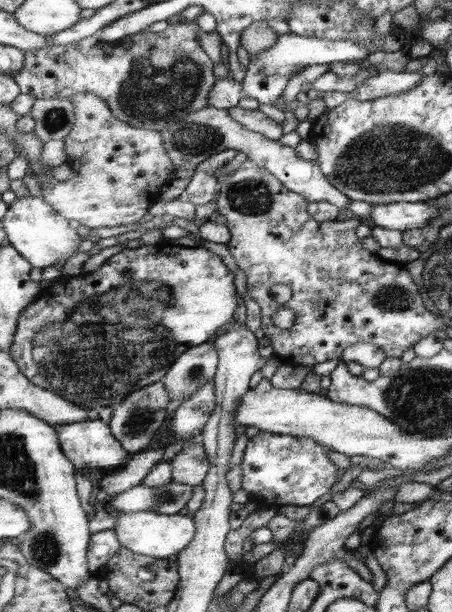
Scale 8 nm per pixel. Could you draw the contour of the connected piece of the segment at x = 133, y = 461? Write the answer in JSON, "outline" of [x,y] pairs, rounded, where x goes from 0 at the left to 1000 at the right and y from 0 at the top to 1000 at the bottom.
{"outline":[[[327,732],[314,739],[290,742],[274,760],[257,773],[235,775],[226,783],[221,801],[235,802],[239,812],[283,802],[316,789],[330,770],[358,753],[358,732]]]}

